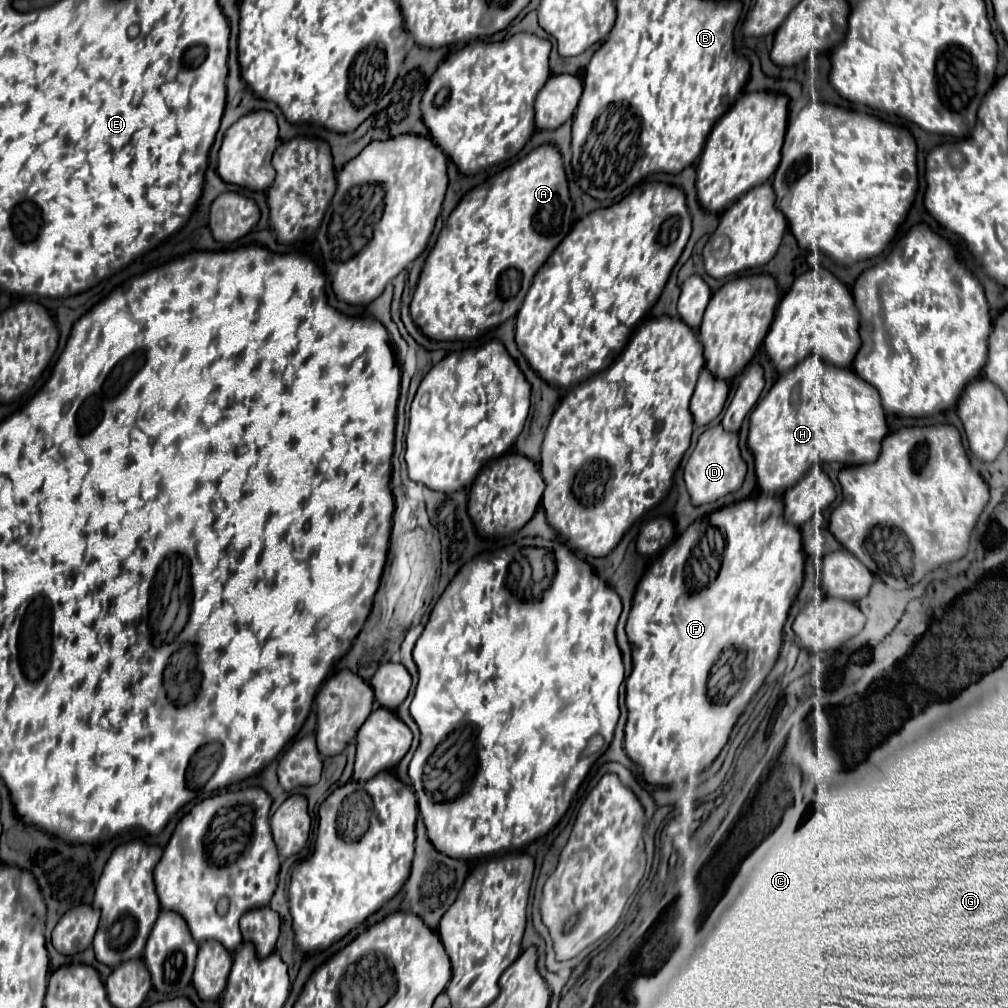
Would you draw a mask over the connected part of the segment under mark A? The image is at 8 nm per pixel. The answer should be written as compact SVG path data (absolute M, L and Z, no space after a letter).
M541 144L535 150L531 150L523 160L517 160L515 164L503 168L499 174L487 178L483 184L471 188L461 202L455 206L455 210L451 212L451 216L447 218L431 254L425 260L425 266L421 270L417 288L413 292L413 300L411 300L411 318L413 322L423 330L425 336L433 338L433 340L471 340L477 338L479 334L483 334L489 328L495 328L499 324L503 324L507 318L515 316L515 312L521 308L521 302L529 290L529 284L535 276L535 272L543 266L543 262L549 258L549 254L555 250L555 246L565 238L565 234L571 230L571 222L573 222L573 202L569 198L569 188L567 188L567 176L563 170L563 158L561 152L555 148L555 144Z

